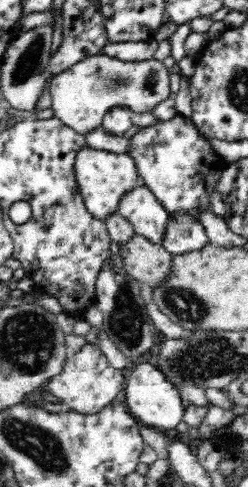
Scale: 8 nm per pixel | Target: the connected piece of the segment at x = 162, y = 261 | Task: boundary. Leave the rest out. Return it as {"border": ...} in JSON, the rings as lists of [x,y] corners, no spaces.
{"border":[[[129,229],[125,243],[118,246],[126,273],[144,285],[154,286],[169,271],[171,253],[141,233]]]}

